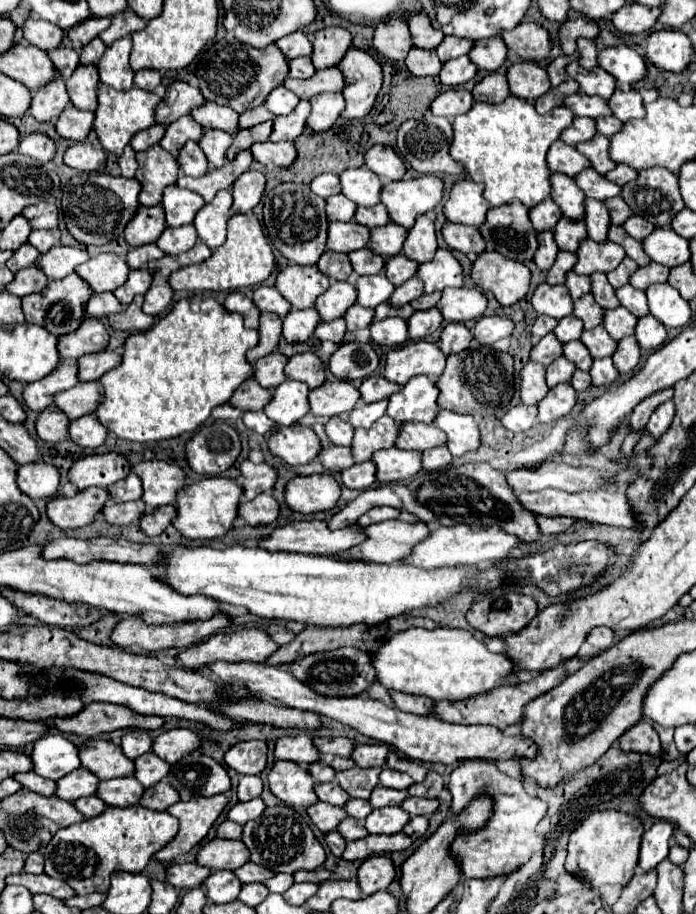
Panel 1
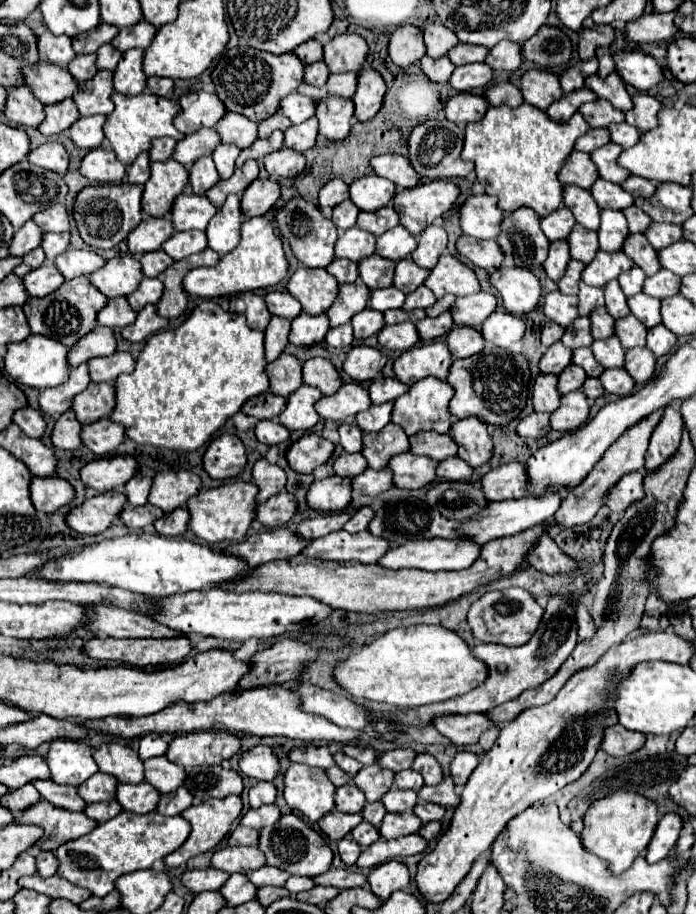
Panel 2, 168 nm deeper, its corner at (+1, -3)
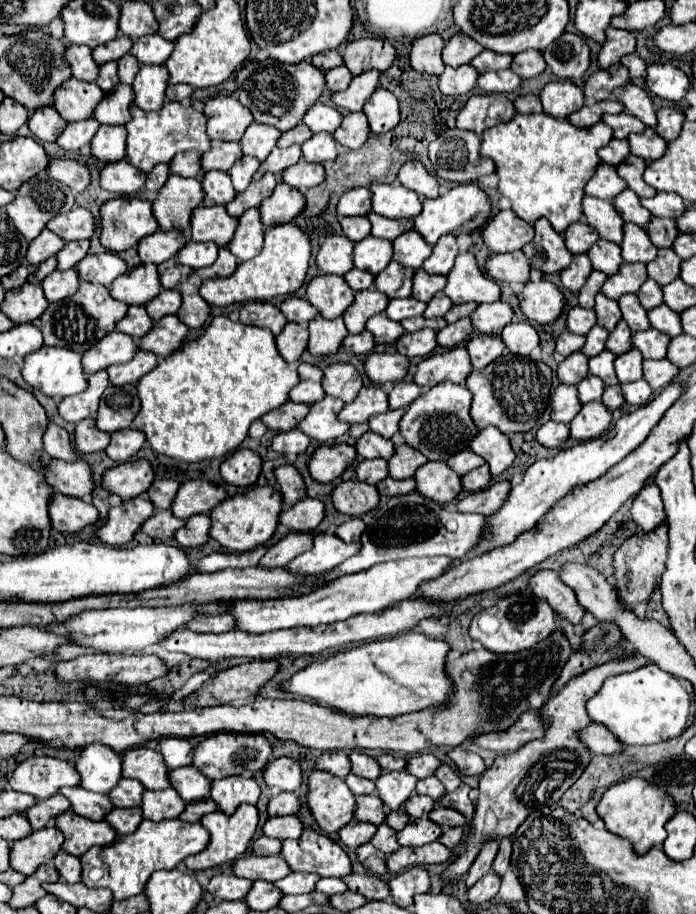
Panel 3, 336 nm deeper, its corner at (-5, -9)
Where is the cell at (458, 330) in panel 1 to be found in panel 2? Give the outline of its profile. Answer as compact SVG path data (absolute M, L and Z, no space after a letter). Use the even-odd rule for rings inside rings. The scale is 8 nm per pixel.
M455 326L447 336L449 350L453 358L469 358L473 354L479 354L485 346L485 338L479 330L469 326Z

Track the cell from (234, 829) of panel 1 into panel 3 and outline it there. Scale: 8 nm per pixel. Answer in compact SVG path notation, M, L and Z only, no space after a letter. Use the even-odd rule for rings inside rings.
M261 836L253 842L253 854L255 856L271 856L271 854L279 854L279 852L281 852L281 842L277 838Z

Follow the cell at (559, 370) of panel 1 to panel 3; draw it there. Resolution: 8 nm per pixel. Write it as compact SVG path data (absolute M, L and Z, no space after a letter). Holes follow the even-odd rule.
M587 376L585 380L581 380L581 382L577 384L577 392L579 392L581 404L591 402L591 400L599 400L601 394L603 394L603 388L605 388L605 384L603 384L603 380L597 378L597 376Z

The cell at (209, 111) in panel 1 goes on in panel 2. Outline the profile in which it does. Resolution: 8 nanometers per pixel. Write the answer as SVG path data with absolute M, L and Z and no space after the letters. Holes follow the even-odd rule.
M225 114L215 130L221 134L221 142L235 144L241 150L257 140L257 122L245 118L243 114Z

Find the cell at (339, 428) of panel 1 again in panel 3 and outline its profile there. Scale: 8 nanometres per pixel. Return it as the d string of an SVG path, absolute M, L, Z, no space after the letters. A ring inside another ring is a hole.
M365 432L361 438L357 438L355 442L355 450L361 458L385 458L393 454L393 442L373 434L373 432Z

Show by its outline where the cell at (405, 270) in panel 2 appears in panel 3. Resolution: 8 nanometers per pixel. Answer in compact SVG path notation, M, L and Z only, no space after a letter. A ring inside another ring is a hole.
M419 268L413 276L413 298L421 302L429 302L431 296L435 296L439 290L443 290L447 284L445 276L429 276L423 268Z

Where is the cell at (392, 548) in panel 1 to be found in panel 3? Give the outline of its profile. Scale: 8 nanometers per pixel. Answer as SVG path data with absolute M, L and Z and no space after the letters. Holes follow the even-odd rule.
M323 532L315 538L315 544L309 552L303 552L295 560L287 564L287 570L301 576L311 576L317 572L325 572L337 568L343 560L359 554L361 542L343 542L339 536L331 532Z

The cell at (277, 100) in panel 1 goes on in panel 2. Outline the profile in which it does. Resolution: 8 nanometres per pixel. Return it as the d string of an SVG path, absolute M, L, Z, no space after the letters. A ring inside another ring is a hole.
M295 92L295 94L289 94L289 98L285 98L285 102L281 102L281 112L293 124L301 124L301 122L309 120L311 116L315 116L315 106L317 106L315 100Z

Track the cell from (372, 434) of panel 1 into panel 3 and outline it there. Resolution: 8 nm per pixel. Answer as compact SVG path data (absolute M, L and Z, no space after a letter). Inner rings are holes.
M401 444L401 446L395 446L395 452L393 456L387 460L387 466L389 466L389 476L391 478L411 478L415 474L415 470L419 466L423 466L427 462L427 458L411 448L409 444Z

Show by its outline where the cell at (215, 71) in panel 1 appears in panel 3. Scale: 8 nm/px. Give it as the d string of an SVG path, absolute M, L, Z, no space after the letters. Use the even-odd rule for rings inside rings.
M245 60L235 72L237 100L251 108L255 122L271 124L285 132L303 120L303 114L311 104L315 104L325 88L325 74L311 66L307 60L299 64L283 64L277 60Z

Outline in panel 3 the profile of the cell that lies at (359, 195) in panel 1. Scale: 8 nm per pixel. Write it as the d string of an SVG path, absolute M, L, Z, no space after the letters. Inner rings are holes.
M373 182L369 190L371 190L371 210L379 216L413 218L421 212L421 198L401 184L389 186Z

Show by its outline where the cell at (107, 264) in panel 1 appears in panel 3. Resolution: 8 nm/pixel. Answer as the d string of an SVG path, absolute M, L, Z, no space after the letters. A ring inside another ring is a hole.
M139 264L127 270L115 284L109 286L111 296L125 304L145 304L161 292L159 274L155 264Z

